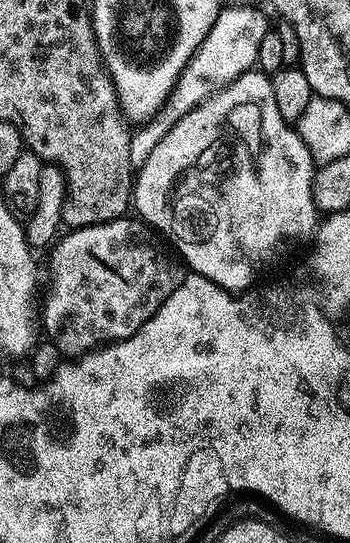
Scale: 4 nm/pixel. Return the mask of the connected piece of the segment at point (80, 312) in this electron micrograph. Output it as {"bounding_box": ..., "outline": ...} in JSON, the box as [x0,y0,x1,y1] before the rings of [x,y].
{"bounding_box":[42,215,185,358],"outline":[[[123,215],[110,222],[65,231],[51,249],[52,289],[44,304],[42,328],[48,331],[47,339],[58,346],[64,358],[82,356],[101,342],[115,342],[133,336],[141,326],[150,322],[150,318],[154,318],[154,314],[158,314],[166,298],[170,298],[184,281],[185,265],[156,229],[148,227],[139,218],[128,219]]]}

